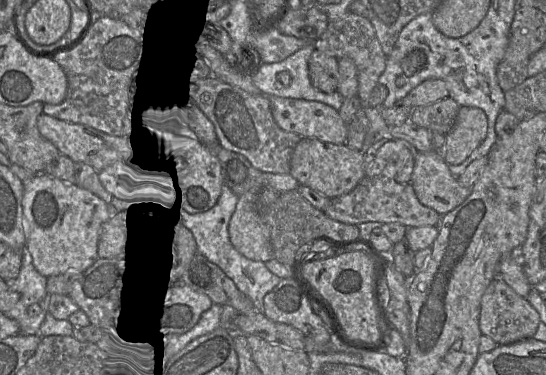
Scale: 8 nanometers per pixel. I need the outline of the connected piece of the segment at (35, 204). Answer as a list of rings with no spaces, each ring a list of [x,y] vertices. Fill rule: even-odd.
[[[45,172],[35,173],[31,179],[22,182],[22,229],[36,270],[45,277],[68,271],[83,273],[99,258],[99,236],[103,224],[111,216],[110,205],[89,190]]]

